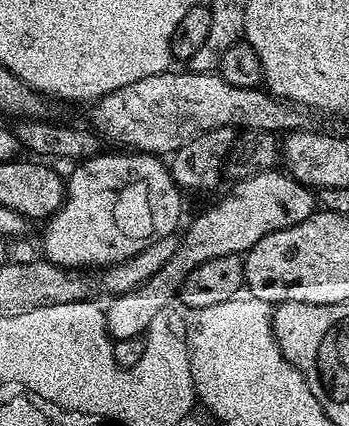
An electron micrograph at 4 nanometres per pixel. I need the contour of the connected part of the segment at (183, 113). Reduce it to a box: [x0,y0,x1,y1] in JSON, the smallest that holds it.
[89,71,304,158]

